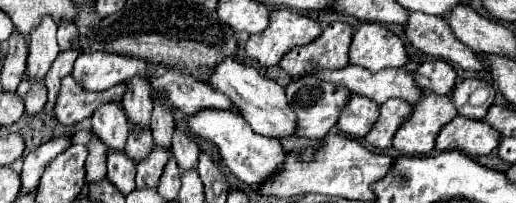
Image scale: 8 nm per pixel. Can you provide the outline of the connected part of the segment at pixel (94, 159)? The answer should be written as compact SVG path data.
M94 134L88 140L86 150L88 150L88 158L86 158L86 180L88 182L102 180L106 176L106 154L108 154L108 150L104 148L104 144Z

